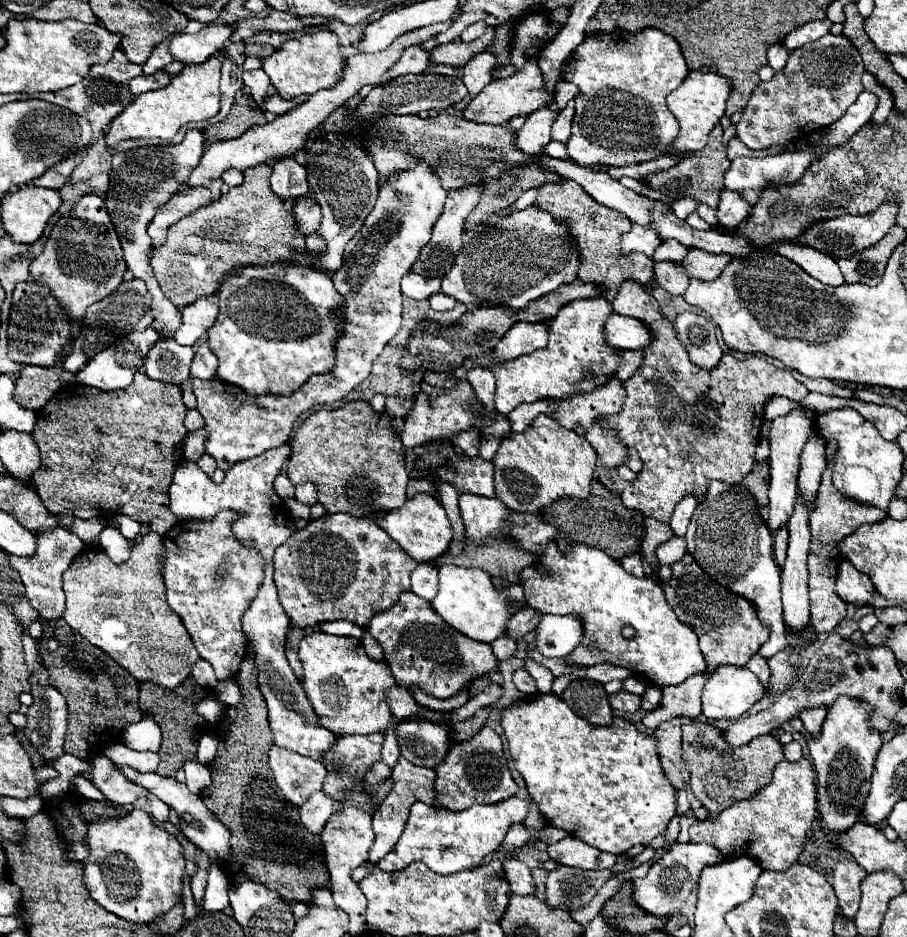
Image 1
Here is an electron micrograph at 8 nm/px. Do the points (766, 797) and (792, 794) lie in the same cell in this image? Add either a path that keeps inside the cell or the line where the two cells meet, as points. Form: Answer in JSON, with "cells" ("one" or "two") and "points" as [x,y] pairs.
{"cells":"one","points":[[777,809]]}

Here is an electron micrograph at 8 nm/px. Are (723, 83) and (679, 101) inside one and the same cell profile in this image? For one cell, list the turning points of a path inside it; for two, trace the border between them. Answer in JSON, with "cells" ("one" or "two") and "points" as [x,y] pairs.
{"cells":"one","points":[[700,97],[690,97],[682,104]]}

